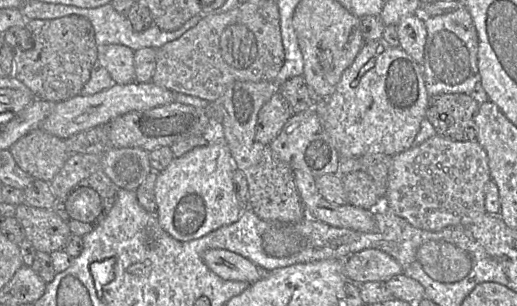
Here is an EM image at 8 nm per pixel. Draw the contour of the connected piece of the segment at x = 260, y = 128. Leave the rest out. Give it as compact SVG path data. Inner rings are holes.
M278 92L260 109L255 127L255 138L269 145L279 134L287 120L292 116L288 101Z

